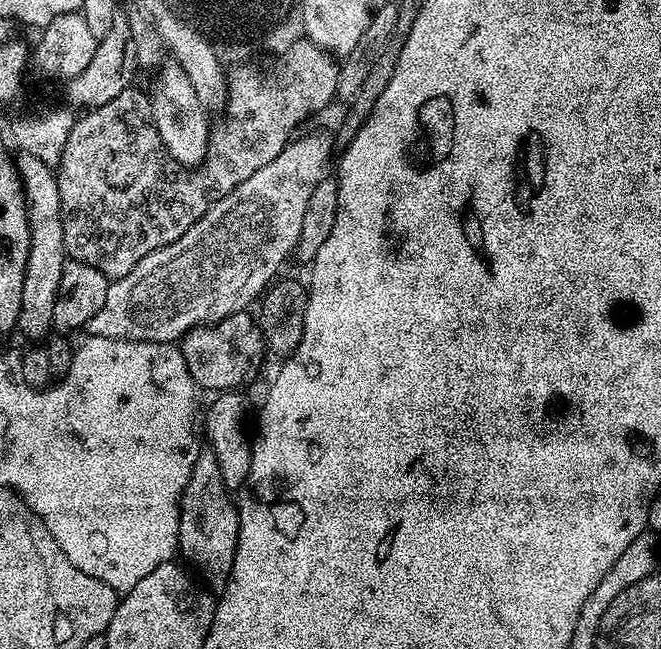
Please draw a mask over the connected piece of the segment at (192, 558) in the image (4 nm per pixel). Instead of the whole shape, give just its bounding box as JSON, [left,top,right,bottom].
[179,447,240,586]

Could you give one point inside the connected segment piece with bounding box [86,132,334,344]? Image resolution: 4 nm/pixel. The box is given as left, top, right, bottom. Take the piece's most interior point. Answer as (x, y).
(225, 262)

